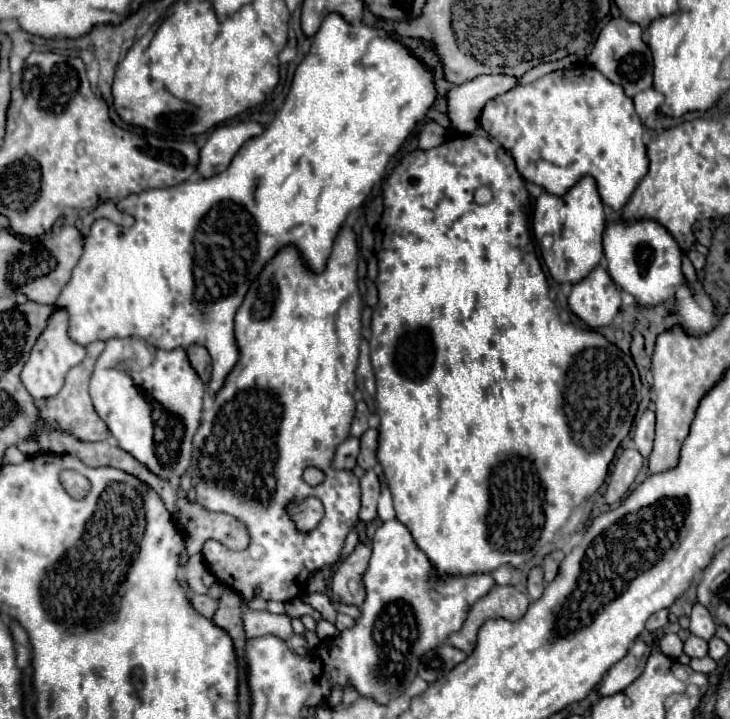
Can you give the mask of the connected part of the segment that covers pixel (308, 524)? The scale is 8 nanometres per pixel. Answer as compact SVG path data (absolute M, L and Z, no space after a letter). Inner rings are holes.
M306 497L302 501L290 503L288 513L290 513L290 519L294 521L296 529L304 533L304 529L312 529L312 525L320 523L320 519L324 515L324 507L322 507L320 499Z

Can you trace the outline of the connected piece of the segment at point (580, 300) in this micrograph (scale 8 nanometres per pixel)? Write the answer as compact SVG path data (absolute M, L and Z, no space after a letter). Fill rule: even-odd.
M596 267L582 281L574 283L568 297L570 309L592 329L610 325L620 309L620 289L604 267Z

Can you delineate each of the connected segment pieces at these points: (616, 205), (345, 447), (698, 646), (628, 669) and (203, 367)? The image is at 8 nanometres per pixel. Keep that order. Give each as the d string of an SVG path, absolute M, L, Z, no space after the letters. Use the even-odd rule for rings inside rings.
M580 63L574 69L548 73L528 85L518 85L504 95L490 99L480 115L482 129L498 139L508 153L512 153L520 175L526 181L532 181L546 189L548 193L566 193L580 177L592 175L598 183L598 191L604 205L610 205L614 211L620 211L640 179L648 173L648 157L644 145L644 127L640 117L634 111L632 99L624 89L608 81L596 67Z
M348 437L344 443L338 445L336 457L334 457L334 467L336 469L348 469L352 471L356 465L356 457L360 453L360 439L358 437Z
M690 635L684 643L684 653L688 657L706 657L708 655L708 643L696 635Z
M636 641L632 643L628 655L618 661L606 675L604 681L598 685L598 693L602 697L606 695L616 695L620 693L624 687L628 687L636 677L640 677L640 673L644 671L646 659L648 659L650 647L646 647L644 641Z
M190 345L186 351L188 351L190 363L196 369L196 373L200 375L200 379L204 383L208 383L210 375L212 375L212 363L210 363L210 355L208 355L206 347L202 347L202 345Z

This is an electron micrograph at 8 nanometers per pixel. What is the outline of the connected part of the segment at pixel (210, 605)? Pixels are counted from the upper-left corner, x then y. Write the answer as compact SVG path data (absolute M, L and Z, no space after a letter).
M192 595L190 601L198 609L198 613L202 613L204 617L212 617L218 609L218 599L214 599L210 595Z

